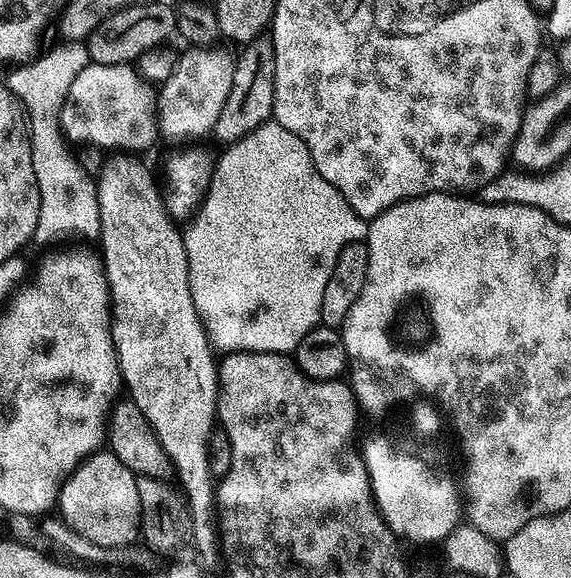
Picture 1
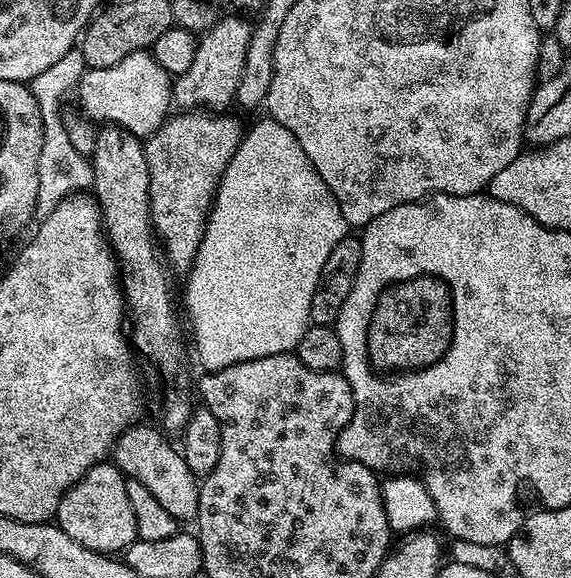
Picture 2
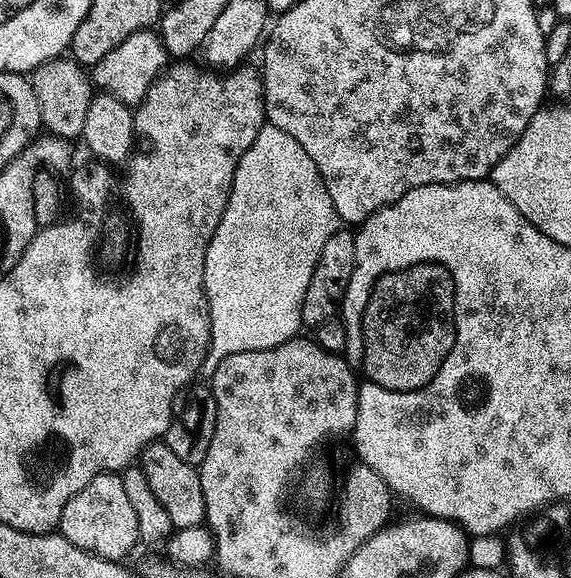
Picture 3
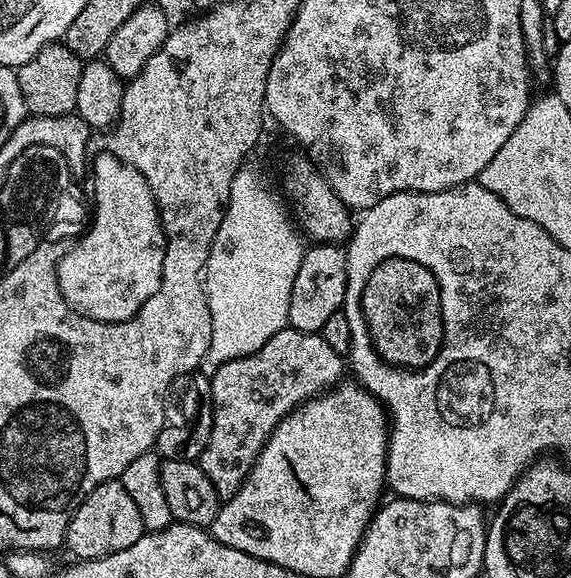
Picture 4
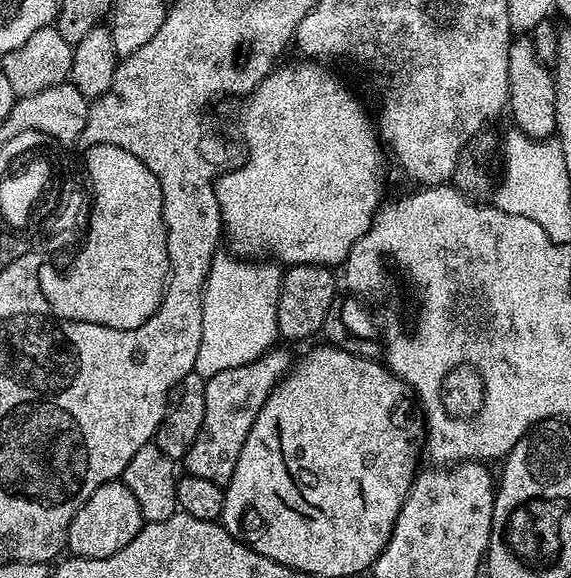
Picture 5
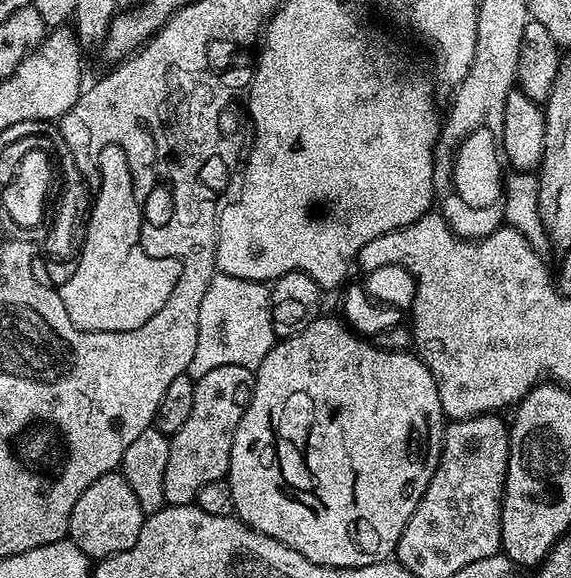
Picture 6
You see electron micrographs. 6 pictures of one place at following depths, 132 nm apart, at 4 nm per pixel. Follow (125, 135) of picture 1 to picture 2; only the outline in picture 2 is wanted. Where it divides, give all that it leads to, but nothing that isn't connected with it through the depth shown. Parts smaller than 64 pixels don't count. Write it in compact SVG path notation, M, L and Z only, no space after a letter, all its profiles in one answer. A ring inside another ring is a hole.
M151 51L135 52L122 62L105 68L88 68L78 85L80 104L85 116L104 124L117 124L130 134L147 138L163 126L174 104L174 80L152 56Z

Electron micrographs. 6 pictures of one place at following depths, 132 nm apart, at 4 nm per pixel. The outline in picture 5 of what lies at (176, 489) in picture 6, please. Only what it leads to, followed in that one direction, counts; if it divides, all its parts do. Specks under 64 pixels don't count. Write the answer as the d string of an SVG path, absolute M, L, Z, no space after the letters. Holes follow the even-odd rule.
M280 347L269 348L259 360L246 366L234 366L205 379L206 414L202 418L202 430L198 430L194 446L190 446L182 461L187 475L206 478L206 482L221 486L228 485L234 466L238 466L238 454L242 454L242 442L246 442L246 434L250 434L258 410L262 410L268 393L288 375L294 363L294 357Z

